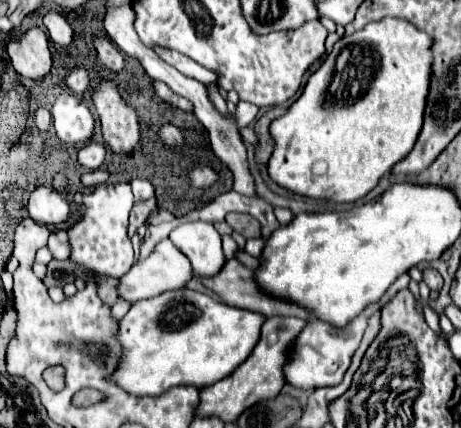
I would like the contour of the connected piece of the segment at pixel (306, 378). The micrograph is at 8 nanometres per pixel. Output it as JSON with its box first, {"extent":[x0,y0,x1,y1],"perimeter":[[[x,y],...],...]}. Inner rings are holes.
{"extent":[285,274,409,388],"perimeter":[[[401,274],[387,290],[387,294],[381,296],[381,300],[369,304],[357,318],[353,318],[347,326],[343,328],[335,328],[331,326],[329,322],[323,322],[323,320],[311,320],[307,322],[305,330],[299,334],[299,338],[295,340],[295,350],[291,352],[291,358],[289,358],[289,364],[285,364],[285,376],[287,376],[287,382],[295,388],[321,388],[321,386],[337,386],[341,384],[349,364],[351,364],[351,358],[355,354],[355,350],[359,348],[359,342],[363,338],[363,332],[367,328],[367,320],[371,314],[375,314],[377,310],[381,310],[399,290],[407,288],[409,286],[409,274]]]}

